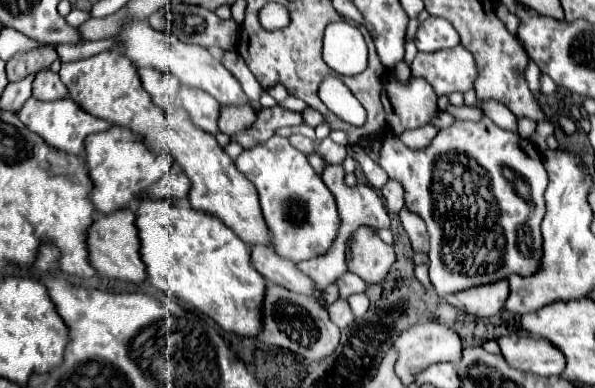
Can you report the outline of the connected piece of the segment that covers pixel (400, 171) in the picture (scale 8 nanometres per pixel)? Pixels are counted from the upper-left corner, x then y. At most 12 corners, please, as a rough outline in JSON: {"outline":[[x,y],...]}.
{"outline":[[483,117],[377,163],[439,297],[541,269],[547,173]]}

